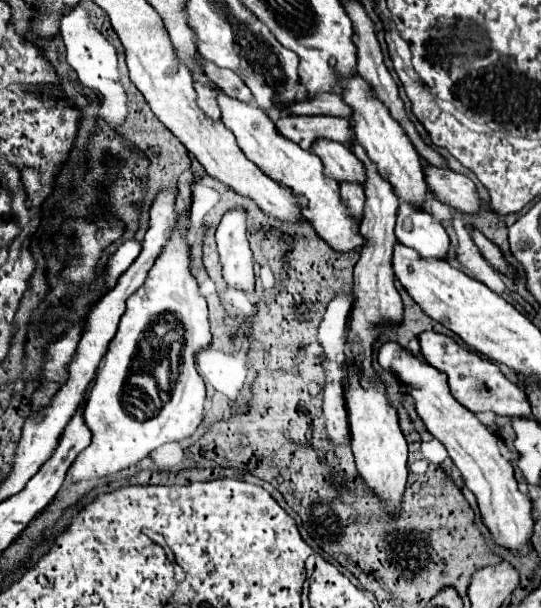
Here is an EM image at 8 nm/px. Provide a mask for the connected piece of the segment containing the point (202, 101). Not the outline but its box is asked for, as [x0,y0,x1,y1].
[194,82,220,120]

